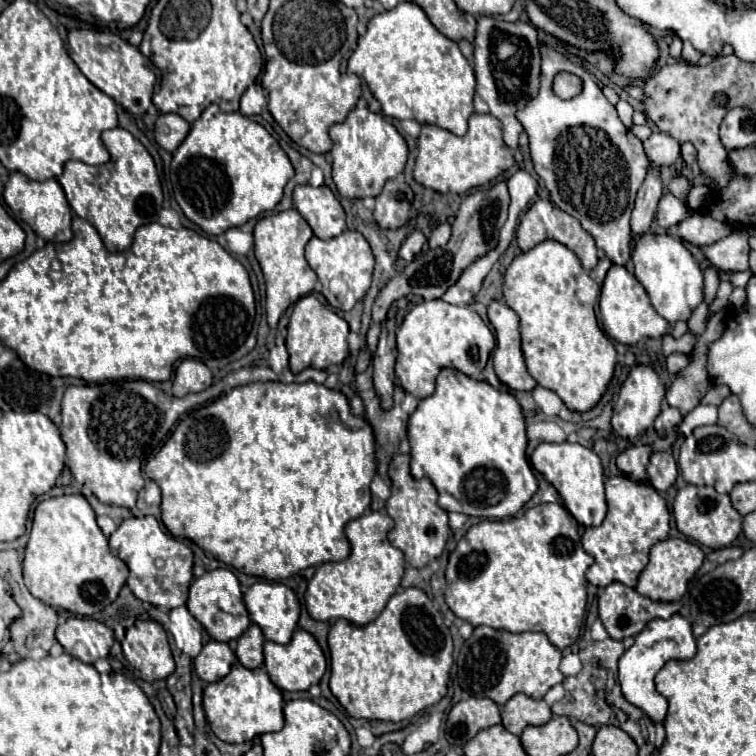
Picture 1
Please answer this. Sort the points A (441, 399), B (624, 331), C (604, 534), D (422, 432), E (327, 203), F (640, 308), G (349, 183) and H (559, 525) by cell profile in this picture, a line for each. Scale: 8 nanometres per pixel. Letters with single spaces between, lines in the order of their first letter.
A D
B F
C
E
G
H

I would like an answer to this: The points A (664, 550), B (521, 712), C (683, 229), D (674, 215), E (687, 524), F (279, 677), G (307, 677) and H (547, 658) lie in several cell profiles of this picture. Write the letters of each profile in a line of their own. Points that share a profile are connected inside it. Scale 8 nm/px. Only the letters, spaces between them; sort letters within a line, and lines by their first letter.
A
B
C
D
E
F G
H

